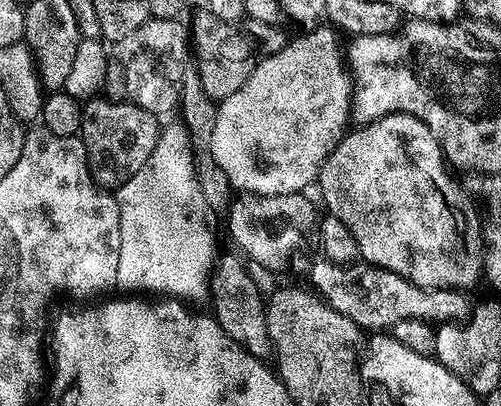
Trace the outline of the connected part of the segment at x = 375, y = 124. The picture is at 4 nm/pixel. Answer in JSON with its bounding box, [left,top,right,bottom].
[318,114,482,291]

